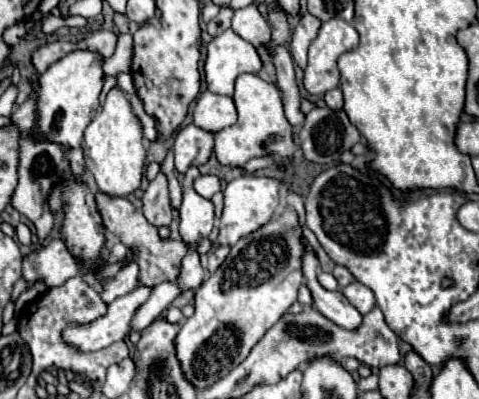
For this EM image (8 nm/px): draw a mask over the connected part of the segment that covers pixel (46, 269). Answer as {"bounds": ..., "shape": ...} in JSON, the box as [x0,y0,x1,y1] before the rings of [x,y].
{"bounds":[23,238,83,288],"shape":[[[55,238],[23,258],[23,278],[27,282],[43,278],[49,288],[61,286],[81,272],[83,262],[67,248],[63,238]]]}

